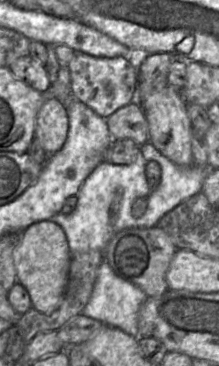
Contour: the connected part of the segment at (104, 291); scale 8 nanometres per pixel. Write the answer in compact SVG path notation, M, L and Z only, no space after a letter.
M107 260L100 264L91 298L83 310L83 315L97 319L104 324L119 328L134 337L139 336L139 311L148 296L134 284L119 277Z

